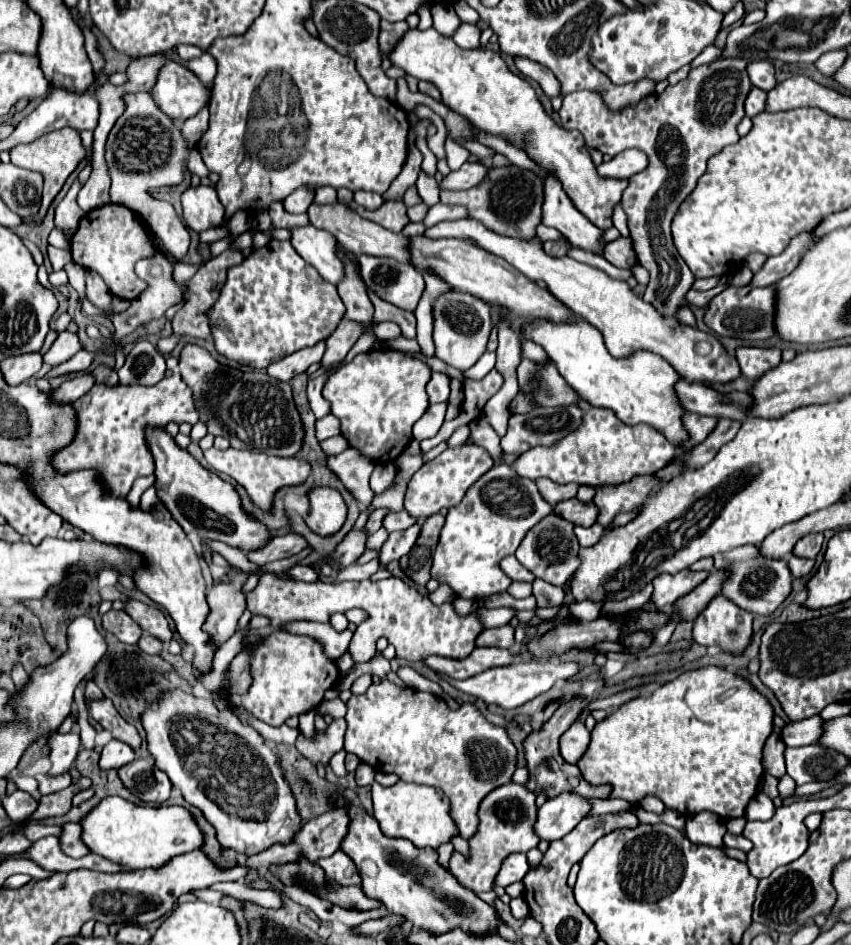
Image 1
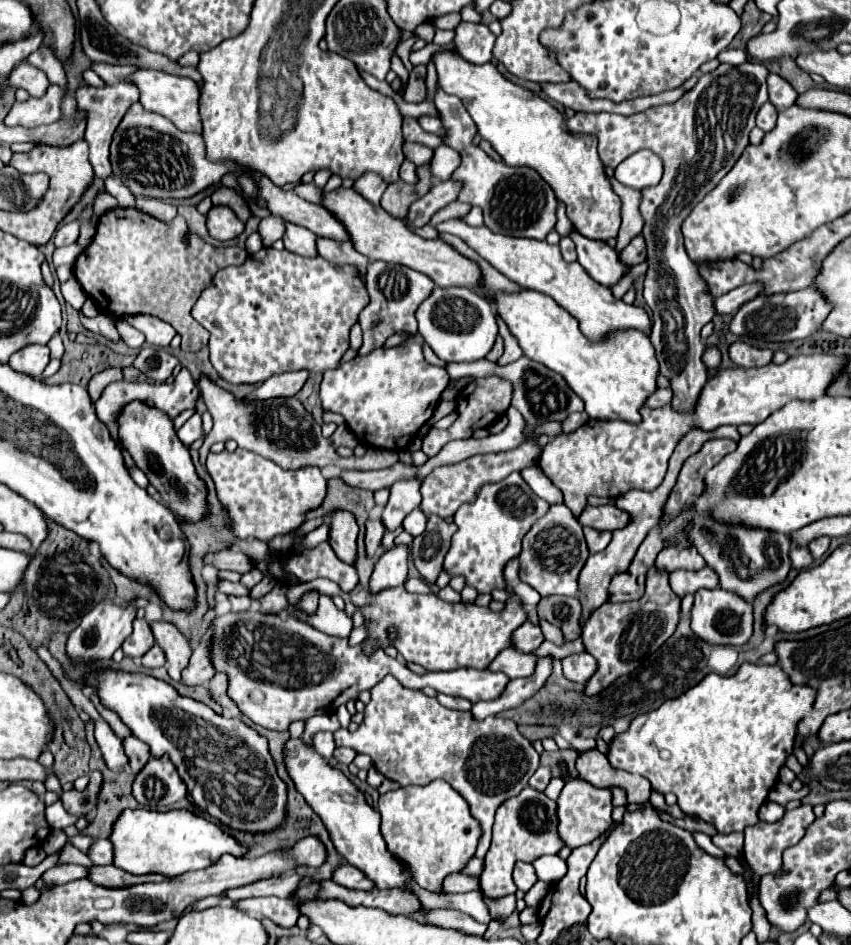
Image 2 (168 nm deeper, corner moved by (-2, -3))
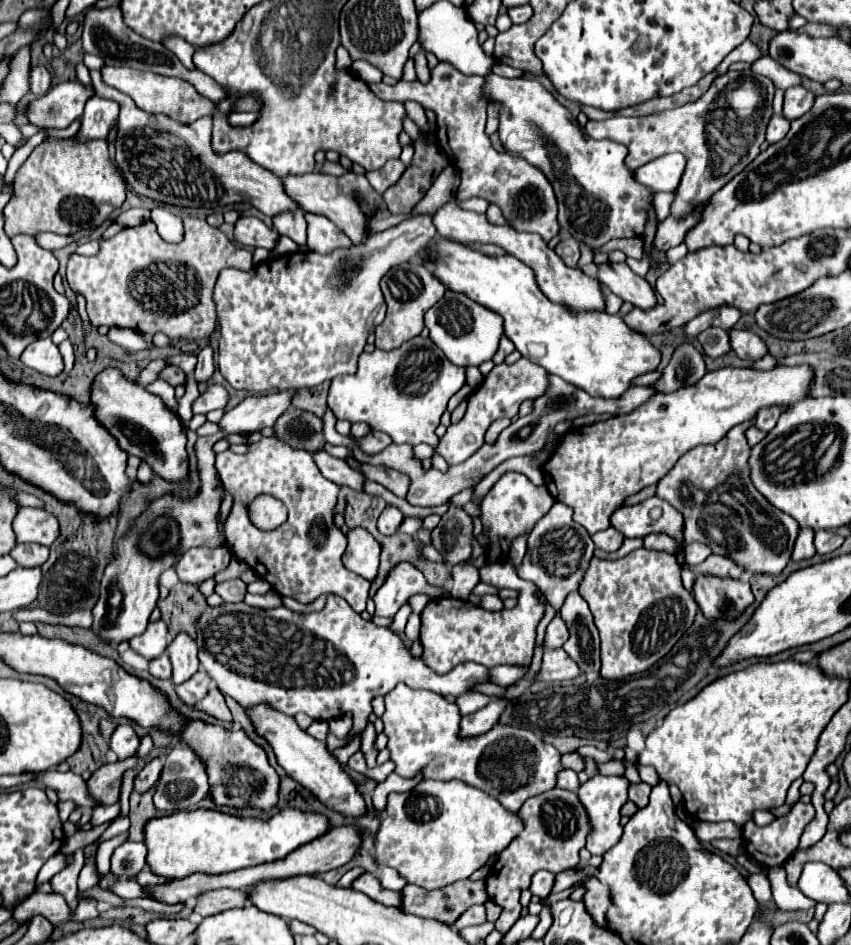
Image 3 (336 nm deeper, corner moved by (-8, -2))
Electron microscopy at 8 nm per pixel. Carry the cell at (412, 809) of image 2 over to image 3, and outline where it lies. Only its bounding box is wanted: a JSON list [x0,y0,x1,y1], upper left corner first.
[375,781,523,889]

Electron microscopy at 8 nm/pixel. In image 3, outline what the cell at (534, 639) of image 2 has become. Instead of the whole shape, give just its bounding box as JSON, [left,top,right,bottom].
[545,615,569,649]

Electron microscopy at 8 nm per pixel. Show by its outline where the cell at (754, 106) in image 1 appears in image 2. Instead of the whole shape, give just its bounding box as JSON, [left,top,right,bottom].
[757,102,777,132]

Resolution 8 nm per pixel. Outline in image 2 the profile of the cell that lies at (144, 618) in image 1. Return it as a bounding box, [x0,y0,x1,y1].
[151,622,191,680]

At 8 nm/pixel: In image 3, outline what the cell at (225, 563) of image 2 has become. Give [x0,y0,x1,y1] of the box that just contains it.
[177,547,229,583]

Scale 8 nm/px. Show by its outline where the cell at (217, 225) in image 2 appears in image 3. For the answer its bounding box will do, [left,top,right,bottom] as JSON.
[233,217,279,251]

